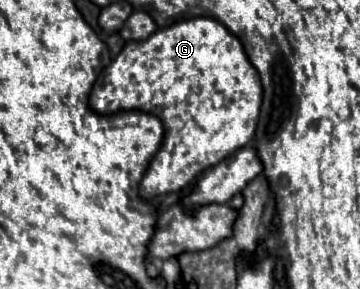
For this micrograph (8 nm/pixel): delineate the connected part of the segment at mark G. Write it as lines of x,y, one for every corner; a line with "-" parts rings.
188,18
170,28
156,30
142,42
128,42
118,58
96,78
88,104
102,116
122,110
138,110
152,114
162,122
162,146
150,160
150,166
140,182
140,198
152,200
170,192
180,192
206,168
252,142
262,104
262,84
258,82
258,72
250,66
240,40
230,34
226,26
214,18

